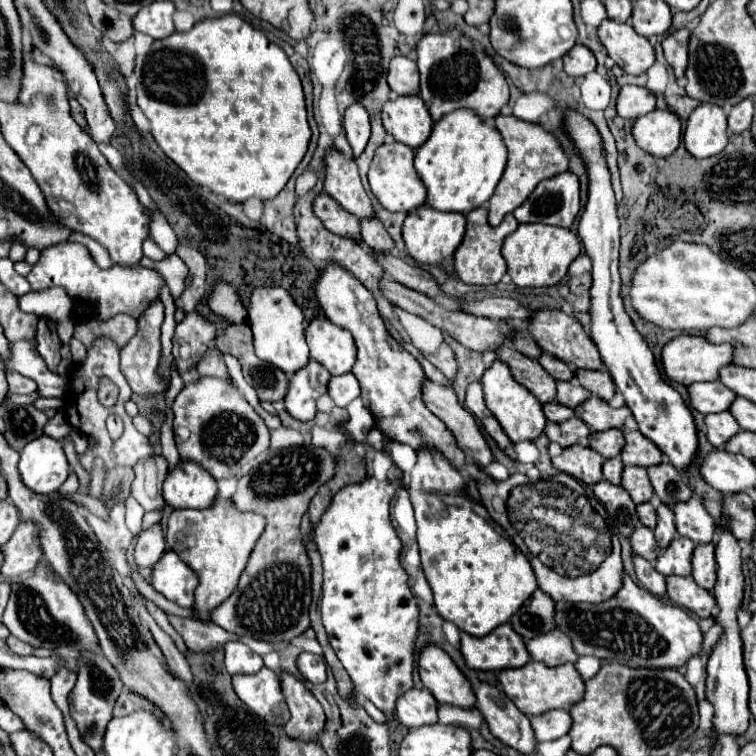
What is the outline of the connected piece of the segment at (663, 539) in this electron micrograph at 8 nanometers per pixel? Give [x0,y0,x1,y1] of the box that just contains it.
[654,504,676,550]

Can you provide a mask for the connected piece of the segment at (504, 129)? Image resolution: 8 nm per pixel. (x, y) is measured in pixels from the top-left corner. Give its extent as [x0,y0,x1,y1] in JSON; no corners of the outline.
[488,114,570,226]

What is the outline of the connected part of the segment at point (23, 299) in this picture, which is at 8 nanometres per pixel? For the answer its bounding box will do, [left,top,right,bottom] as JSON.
[18,288,74,344]

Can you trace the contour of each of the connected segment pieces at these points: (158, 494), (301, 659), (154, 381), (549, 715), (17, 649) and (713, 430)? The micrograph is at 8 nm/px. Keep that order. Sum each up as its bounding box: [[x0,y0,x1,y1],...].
[[132,456,168,512],[298,652,326,684],[120,300,166,396],[530,710,572,742],[6,636,32,656],[704,412,740,448]]

